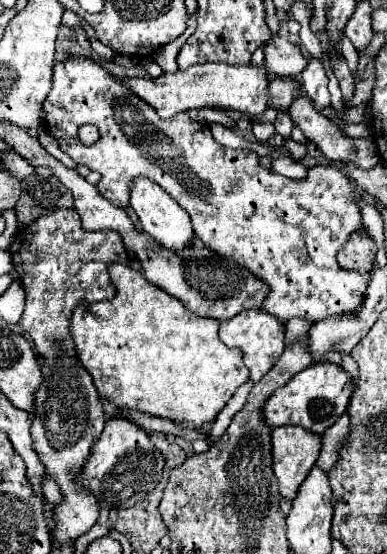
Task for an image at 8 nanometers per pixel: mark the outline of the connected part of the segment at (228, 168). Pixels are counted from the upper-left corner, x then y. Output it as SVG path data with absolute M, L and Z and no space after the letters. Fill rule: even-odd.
M65 58L57 62L53 68L53 88L43 102L45 120L51 136L57 140L59 148L69 154L77 164L87 166L93 172L101 174L97 184L99 194L123 208L129 204L129 186L133 178L143 176L151 182L163 186L191 216L195 234L203 240L205 246L215 250L221 256L231 256L235 264L249 270L253 276L263 280L269 286L269 294L261 304L261 310L275 316L281 324L291 318L307 320L315 324L317 320L337 316L337 314L353 314L361 310L361 302L365 300L365 286L369 286L371 272L357 274L355 270L341 270L337 266L337 252L341 242L345 244L349 236L357 230L365 230L361 220L359 202L363 202L361 194L355 190L351 180L337 166L317 164L309 168L307 178L291 180L269 168L261 166L259 154L241 148L231 150L221 146L213 134L209 124L191 120L185 112L163 120L159 114L133 92L129 92L121 82L117 82L103 66L89 58ZM83 124L93 124L99 128L99 142L93 146L85 146L77 138L77 128Z

